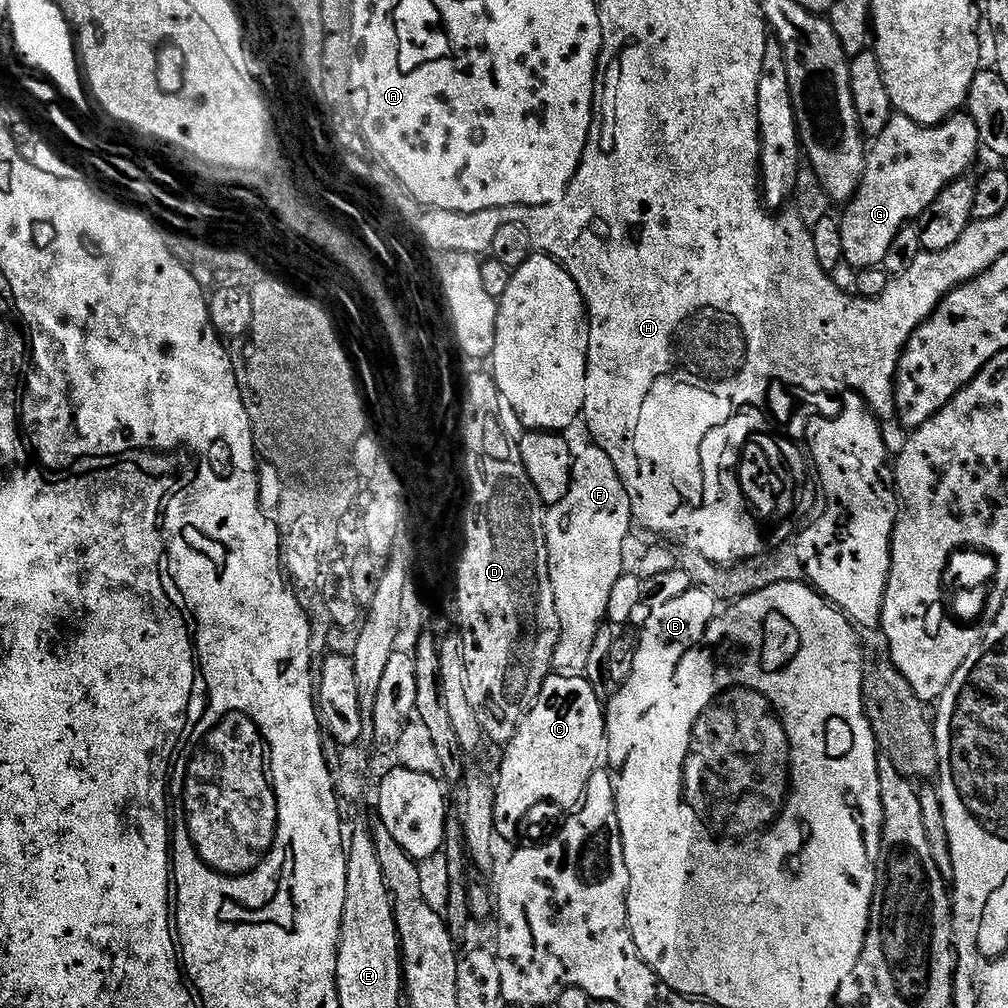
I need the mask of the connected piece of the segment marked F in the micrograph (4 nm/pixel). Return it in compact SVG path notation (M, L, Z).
M598 446L584 448L575 453L572 462L572 481L570 490L562 502L551 505L544 514L544 537L548 547L548 565L550 582L554 586L554 606L558 610L560 623L560 641L554 650L552 667L560 674L580 674L585 671L590 659L590 650L594 649L594 640L608 615L608 603L611 590L620 576L625 574L624 543L628 540L628 531L634 528L632 507L626 486L614 470L614 462Z

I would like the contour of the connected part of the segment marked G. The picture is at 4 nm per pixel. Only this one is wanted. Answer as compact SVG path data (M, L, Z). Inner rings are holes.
M894 114L890 122L886 122L886 130L878 134L871 141L866 152L864 162L864 177L858 186L856 195L847 201L844 217L839 217L843 259L853 270L874 268L883 265L886 250L890 250L890 242L898 234L898 230L909 227L913 222L919 221L922 213L928 209L930 202L961 178L969 175L976 155L982 152L978 126L974 118L968 114L949 116L941 124L919 124L908 116Z

